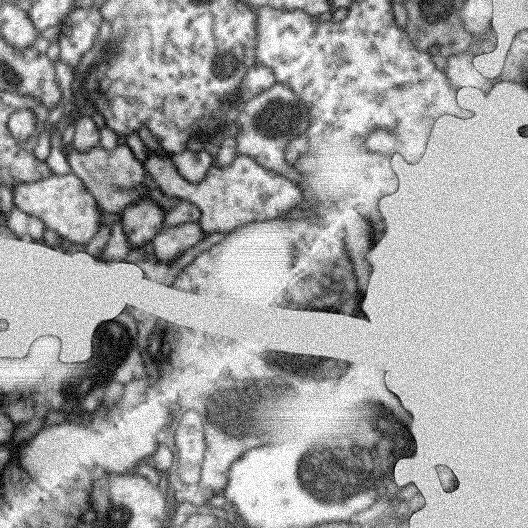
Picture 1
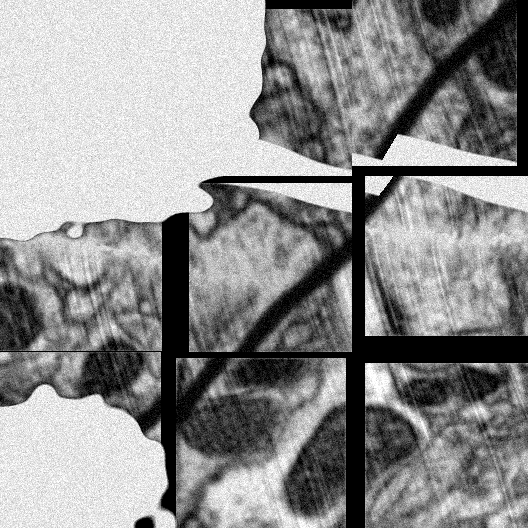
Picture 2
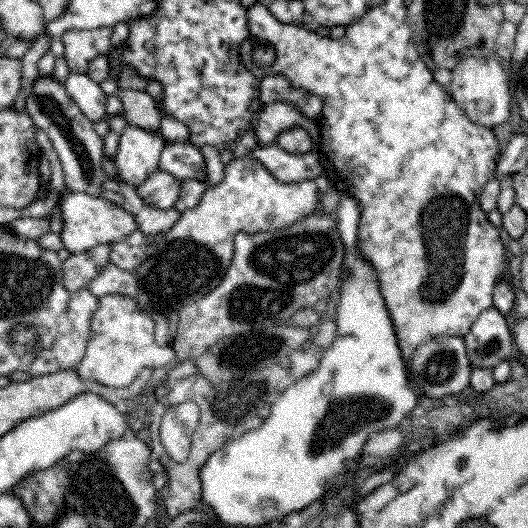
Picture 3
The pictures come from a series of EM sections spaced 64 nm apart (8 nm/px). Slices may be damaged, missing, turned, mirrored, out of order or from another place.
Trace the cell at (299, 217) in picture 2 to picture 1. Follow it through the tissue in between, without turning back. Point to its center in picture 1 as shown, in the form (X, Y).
(308, 164)

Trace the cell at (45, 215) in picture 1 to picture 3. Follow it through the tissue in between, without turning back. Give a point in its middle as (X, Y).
(88, 221)

